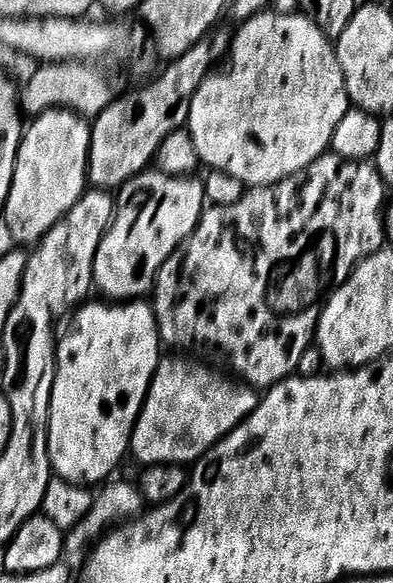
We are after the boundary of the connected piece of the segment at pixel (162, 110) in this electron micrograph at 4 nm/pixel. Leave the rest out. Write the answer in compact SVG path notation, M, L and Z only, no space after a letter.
M214 28L206 40L200 41L176 61L168 62L165 70L150 85L134 93L118 96L92 122L89 152L89 185L106 191L120 190L130 179L146 172L157 160L157 149L169 133L189 124L191 99L202 83L214 72L213 57L224 62L229 56L234 30Z

